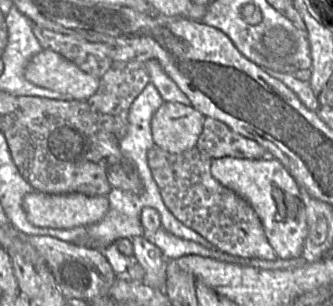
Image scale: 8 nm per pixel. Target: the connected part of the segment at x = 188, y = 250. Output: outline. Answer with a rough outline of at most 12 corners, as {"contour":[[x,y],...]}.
{"contour":[[160,227],[147,239],[166,260],[198,255],[218,261],[212,250]]}

